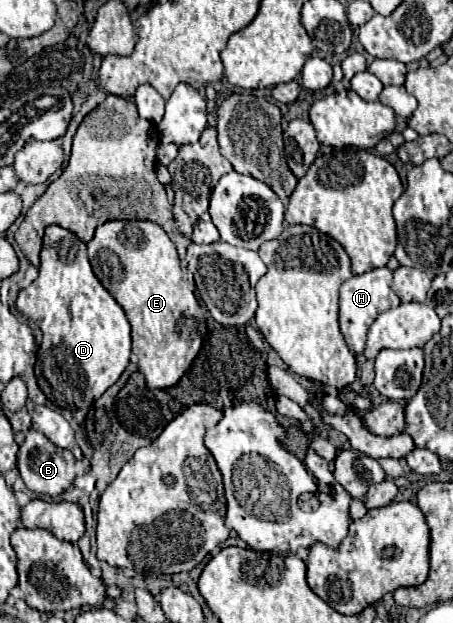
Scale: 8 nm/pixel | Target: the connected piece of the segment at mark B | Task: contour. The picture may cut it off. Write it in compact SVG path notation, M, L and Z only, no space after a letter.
M31 429L31 431L25 435L23 445L19 447L17 469L19 469L25 485L27 485L31 491L43 493L43 495L49 495L49 497L61 495L61 493L73 483L73 479L75 479L77 475L85 473L83 463L77 461L71 451L55 447L43 433L39 433L39 431L35 431L35 429Z

